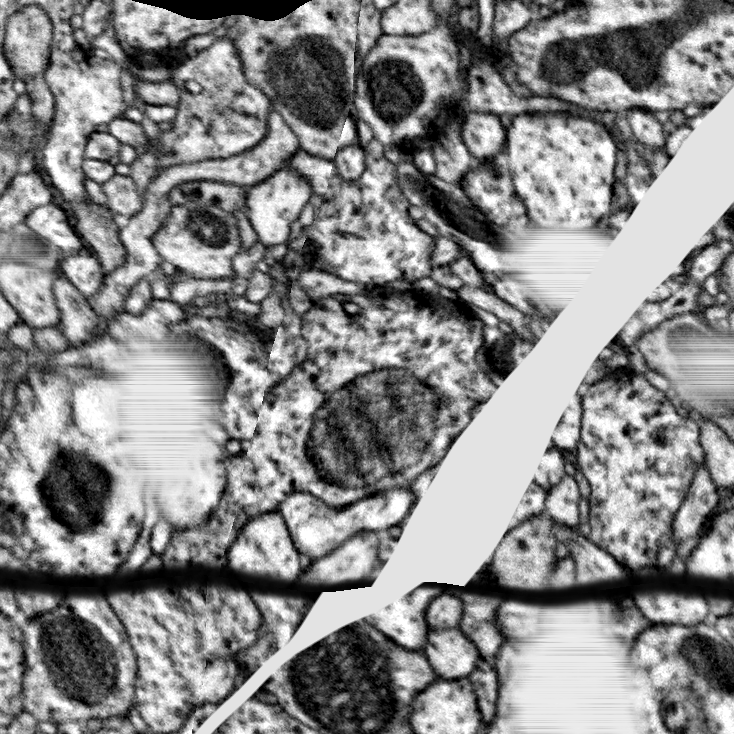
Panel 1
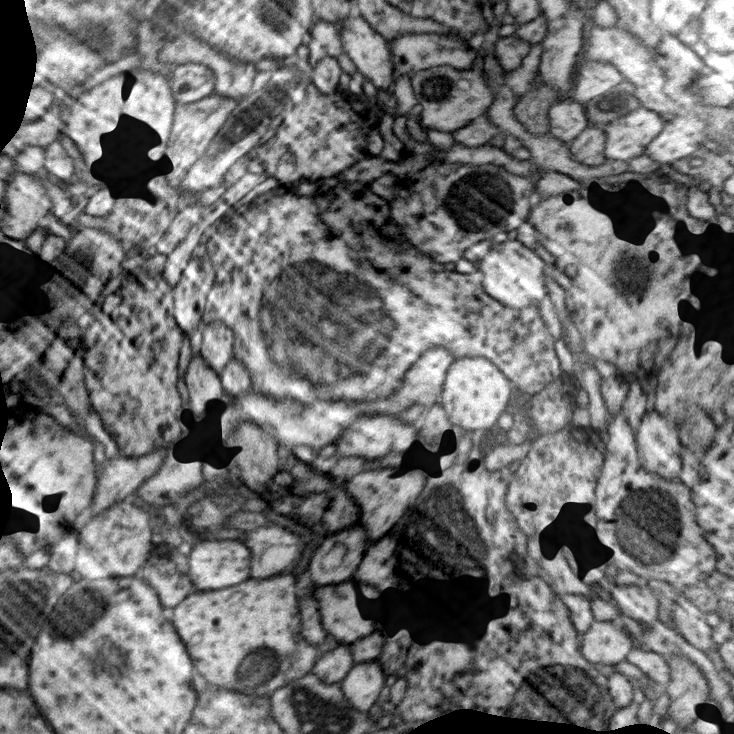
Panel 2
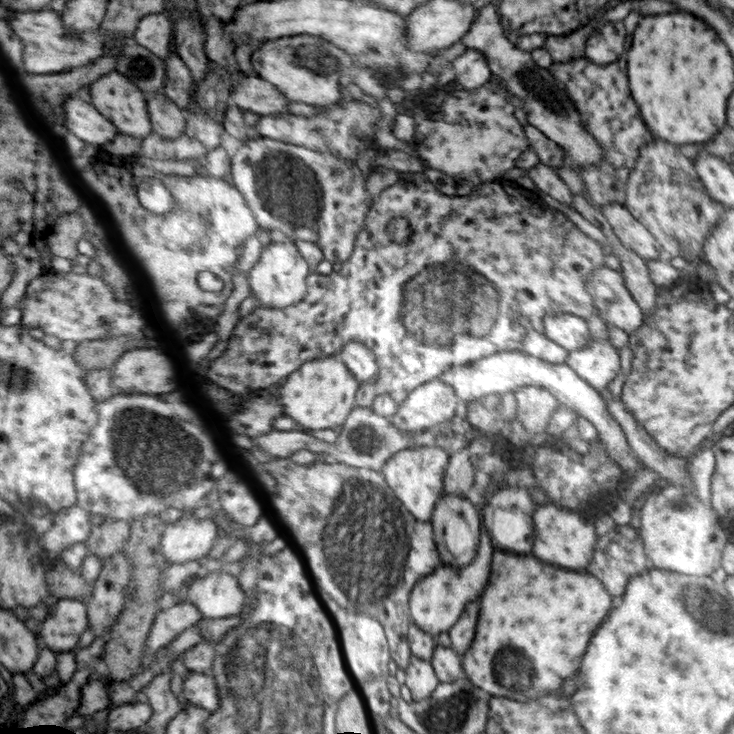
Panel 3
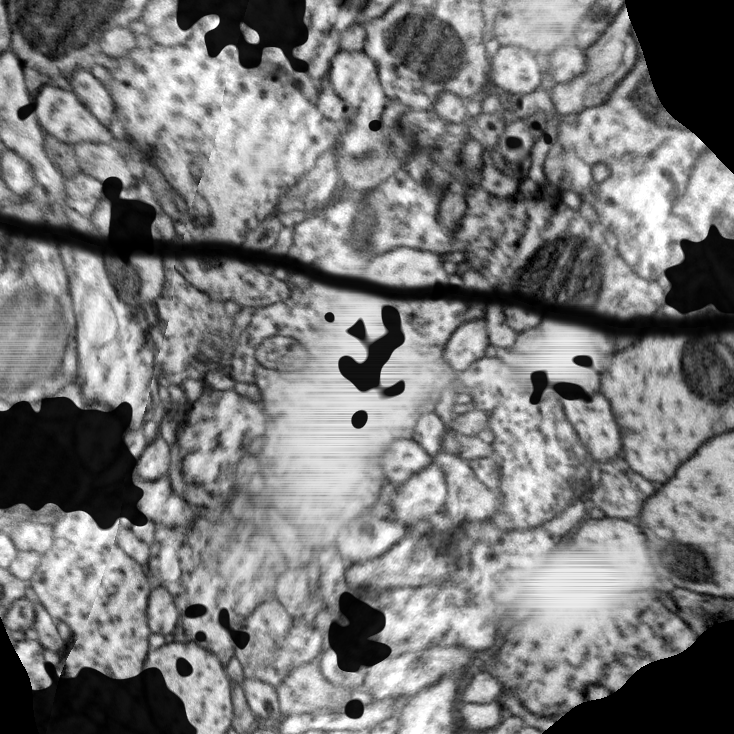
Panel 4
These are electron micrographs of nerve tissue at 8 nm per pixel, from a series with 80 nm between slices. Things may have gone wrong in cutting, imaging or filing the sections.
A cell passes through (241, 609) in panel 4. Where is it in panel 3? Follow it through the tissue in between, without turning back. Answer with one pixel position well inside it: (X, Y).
(603, 97)

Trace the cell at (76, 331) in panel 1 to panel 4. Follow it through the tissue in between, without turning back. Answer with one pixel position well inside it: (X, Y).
(108, 167)

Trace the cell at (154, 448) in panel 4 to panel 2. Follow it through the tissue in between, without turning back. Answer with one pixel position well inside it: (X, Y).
(324, 76)

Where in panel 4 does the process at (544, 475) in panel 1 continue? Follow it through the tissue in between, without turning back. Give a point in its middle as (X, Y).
(404, 460)

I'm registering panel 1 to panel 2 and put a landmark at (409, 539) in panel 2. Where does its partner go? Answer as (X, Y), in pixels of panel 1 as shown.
(382, 655)

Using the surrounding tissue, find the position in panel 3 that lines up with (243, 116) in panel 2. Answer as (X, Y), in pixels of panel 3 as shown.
(558, 94)

